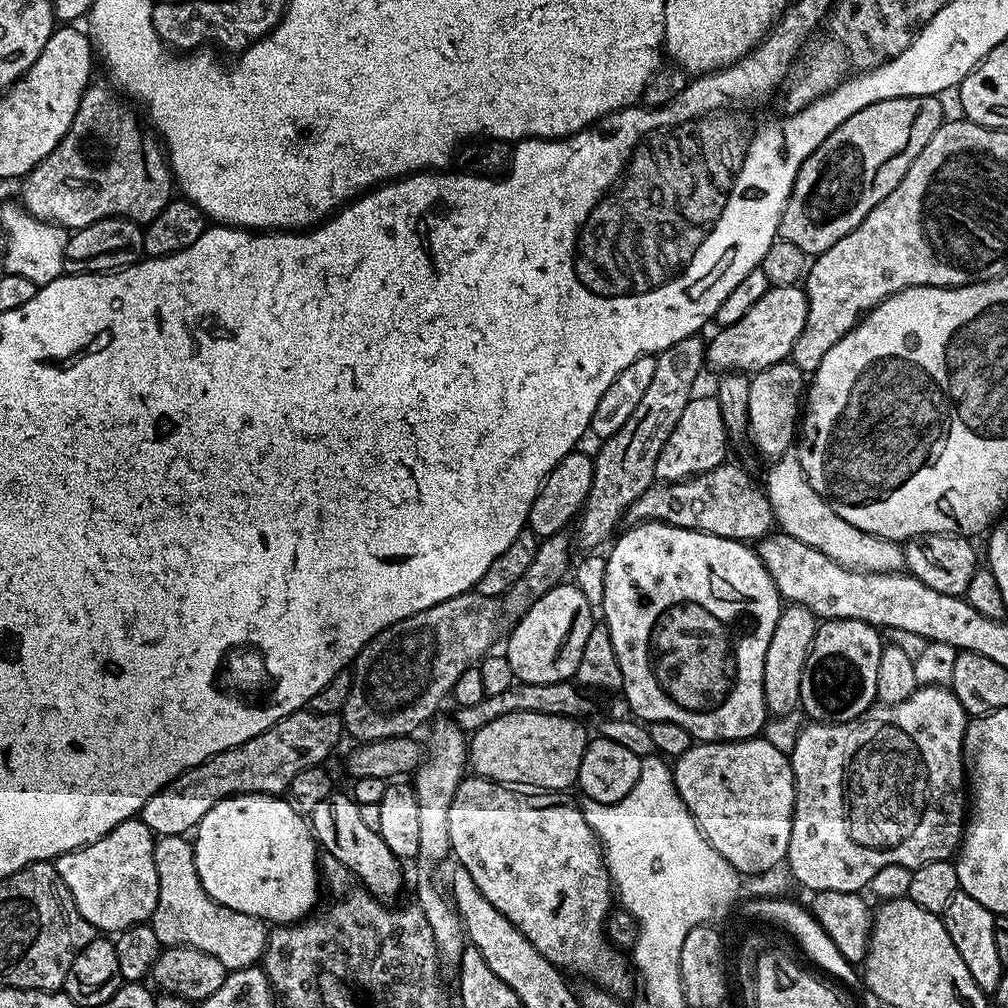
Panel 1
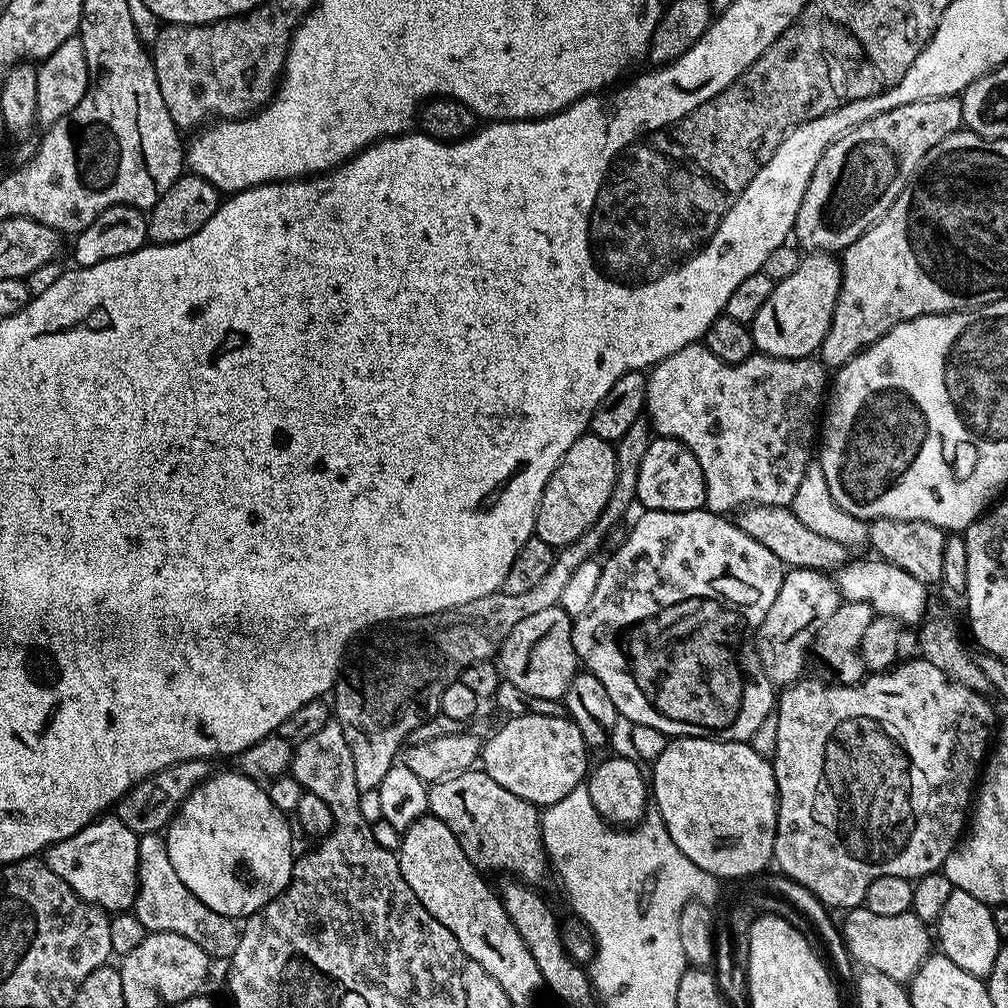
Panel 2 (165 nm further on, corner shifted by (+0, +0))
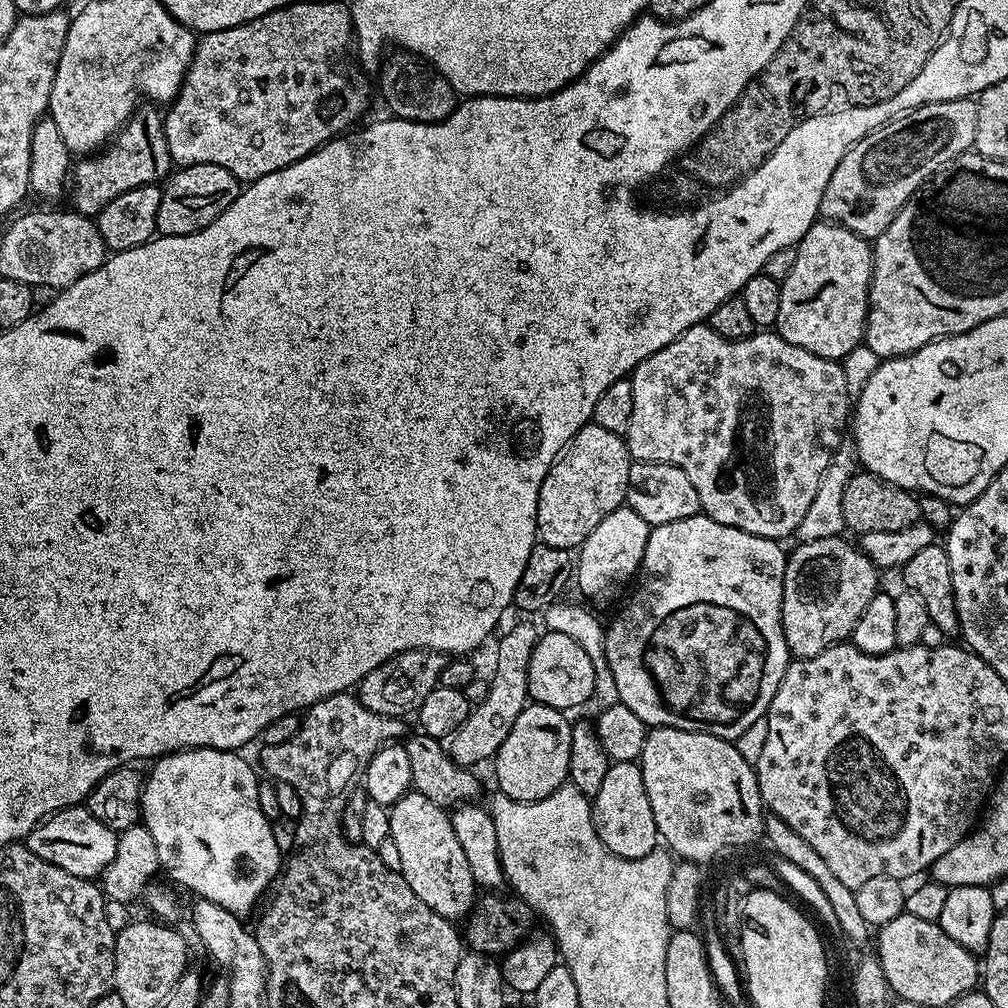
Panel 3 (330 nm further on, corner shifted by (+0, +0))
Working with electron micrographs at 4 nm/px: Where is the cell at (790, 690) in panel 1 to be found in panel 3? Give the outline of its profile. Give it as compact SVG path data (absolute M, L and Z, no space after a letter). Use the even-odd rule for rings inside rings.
M840 536L797 543L784 571L780 621L793 657L817 656L831 644L847 641L862 610L881 587L881 573L855 543Z

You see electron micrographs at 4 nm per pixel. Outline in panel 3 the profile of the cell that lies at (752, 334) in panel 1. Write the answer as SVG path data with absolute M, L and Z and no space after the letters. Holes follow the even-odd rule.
M817 222L795 245L794 270L782 281L782 302L774 328L780 337L794 346L802 346L827 360L843 361L864 338L864 323L868 317L868 287L872 277L872 244L865 237L846 230L840 224Z

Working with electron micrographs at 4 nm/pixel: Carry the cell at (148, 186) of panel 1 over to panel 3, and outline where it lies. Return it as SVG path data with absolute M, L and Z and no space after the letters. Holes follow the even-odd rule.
M148 102L141 103L107 147L75 161L70 172L71 207L75 211L95 217L118 194L138 186L160 184L173 171L172 155L166 146L162 112L156 108L159 107Z

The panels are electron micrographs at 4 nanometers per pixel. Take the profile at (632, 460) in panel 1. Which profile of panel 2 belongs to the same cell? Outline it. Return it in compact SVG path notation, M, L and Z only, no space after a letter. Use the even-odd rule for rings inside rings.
M641 418L630 426L630 430L626 430L621 440L615 441L618 474L610 502L606 502L606 510L602 510L596 525L586 530L582 538L556 552L546 578L541 578L538 586L526 590L526 594L506 594L501 590L450 612L401 620L385 631L389 632L384 640L366 649L364 657L341 675L334 689L334 719L342 726L346 742L350 742L350 752L354 754L354 778L359 792L374 790L382 778L386 778L386 770L392 768L408 735L418 730L422 722L439 713L446 686L461 679L470 666L496 658L507 644L514 643L527 630L531 620L539 621L546 610L559 605L562 592L575 570L597 555L595 552L607 538L608 531L634 504L638 466L642 466L642 458L646 458L646 450L653 438L649 421Z

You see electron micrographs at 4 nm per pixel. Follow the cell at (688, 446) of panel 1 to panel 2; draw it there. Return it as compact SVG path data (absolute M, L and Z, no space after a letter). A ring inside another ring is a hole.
M665 436L653 438L646 450L646 458L642 458L642 466L638 466L636 500L644 503L645 509L663 512L689 512L704 508L706 486L698 458L694 458L692 451L678 440Z

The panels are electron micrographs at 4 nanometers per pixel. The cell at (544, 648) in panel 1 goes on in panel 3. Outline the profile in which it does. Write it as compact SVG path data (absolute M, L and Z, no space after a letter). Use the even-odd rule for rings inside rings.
M545 631L537 639L534 654L530 658L528 671L528 695L535 703L545 704L551 708L569 710L593 699L594 666L590 666L590 658L586 658L586 650L574 642L567 634Z

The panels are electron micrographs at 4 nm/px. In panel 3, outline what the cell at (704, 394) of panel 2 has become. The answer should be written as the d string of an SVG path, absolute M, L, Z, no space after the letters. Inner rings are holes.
M707 322L695 324L687 328L677 340L647 356L631 372L634 411L630 414L630 426L626 433L628 452L633 461L645 460L681 468L686 478L690 478L694 490L698 490L703 515L709 516L714 522L746 530L767 540L783 541L783 536L791 537L802 518L806 518L806 510L810 510L810 502L814 502L814 494L818 494L818 482L822 482L826 466L830 466L832 455L840 449L845 439L846 425L850 420L850 396L848 400L848 376L844 373L844 366L843 363L822 358L802 346L786 342L775 330L758 330L750 338L727 340L722 338L722 334L714 334Z

